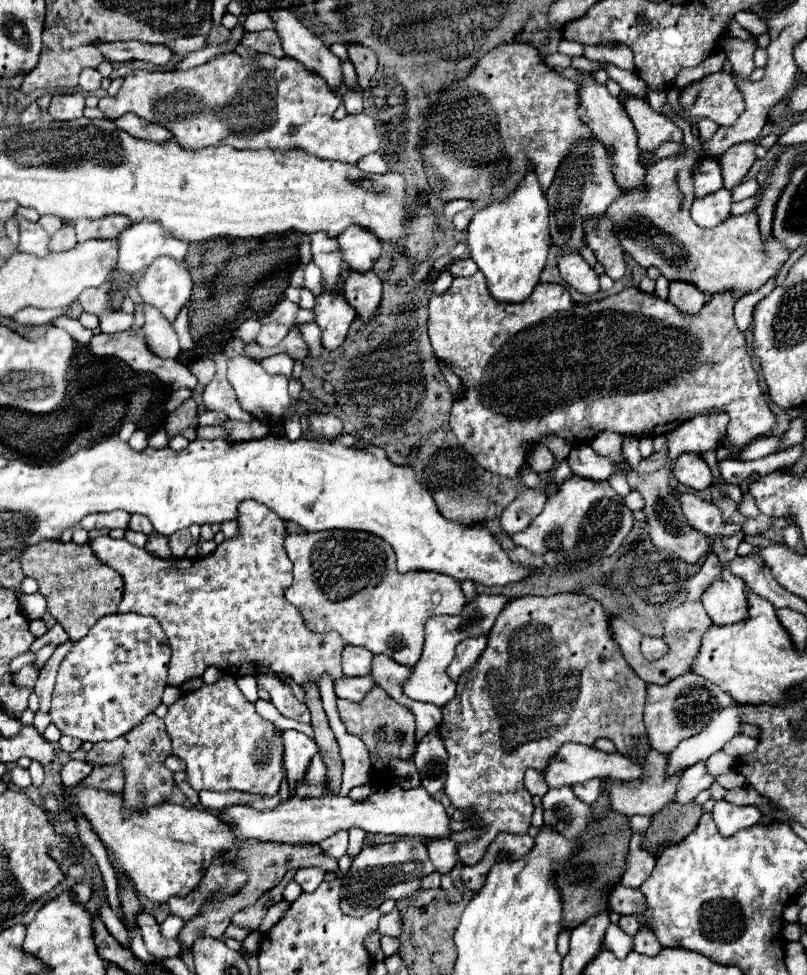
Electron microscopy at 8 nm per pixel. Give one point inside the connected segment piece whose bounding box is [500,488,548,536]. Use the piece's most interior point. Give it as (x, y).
(517, 517)

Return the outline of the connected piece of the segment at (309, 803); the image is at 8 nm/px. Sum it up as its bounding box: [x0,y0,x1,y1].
[220,784,454,844]

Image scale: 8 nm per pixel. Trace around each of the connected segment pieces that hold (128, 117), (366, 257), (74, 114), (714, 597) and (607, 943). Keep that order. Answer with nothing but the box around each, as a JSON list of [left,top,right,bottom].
[[116,114,172,144],[338,224,382,272],[50,92,84,120],[702,572,748,626],[604,924,632,958]]

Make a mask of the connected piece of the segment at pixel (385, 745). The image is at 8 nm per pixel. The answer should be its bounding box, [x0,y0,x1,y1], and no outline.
[338,688,416,780]

